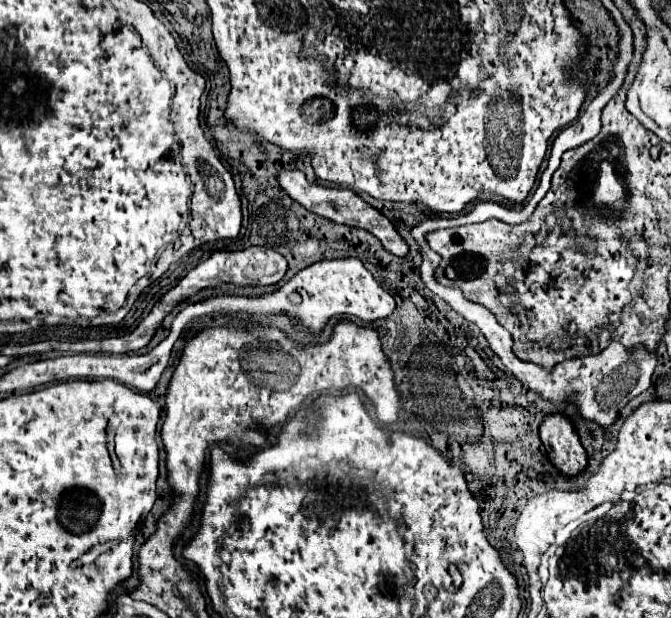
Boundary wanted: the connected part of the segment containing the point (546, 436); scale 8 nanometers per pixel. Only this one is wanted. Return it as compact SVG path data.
M547 414L541 424L541 442L547 458L565 478L575 478L587 468L587 454L571 420L563 414Z

